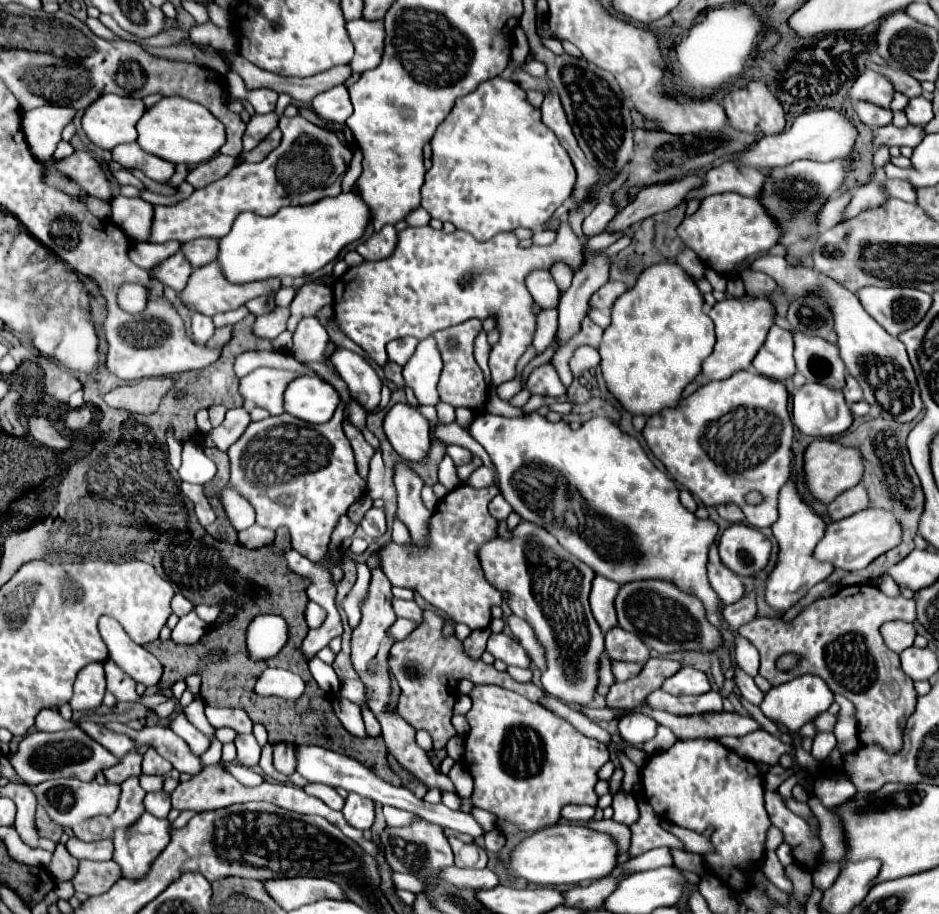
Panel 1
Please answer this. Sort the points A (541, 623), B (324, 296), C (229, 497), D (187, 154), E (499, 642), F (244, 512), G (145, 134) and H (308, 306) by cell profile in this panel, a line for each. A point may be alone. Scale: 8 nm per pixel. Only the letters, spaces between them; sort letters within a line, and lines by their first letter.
A
B H
C F
D G
E

